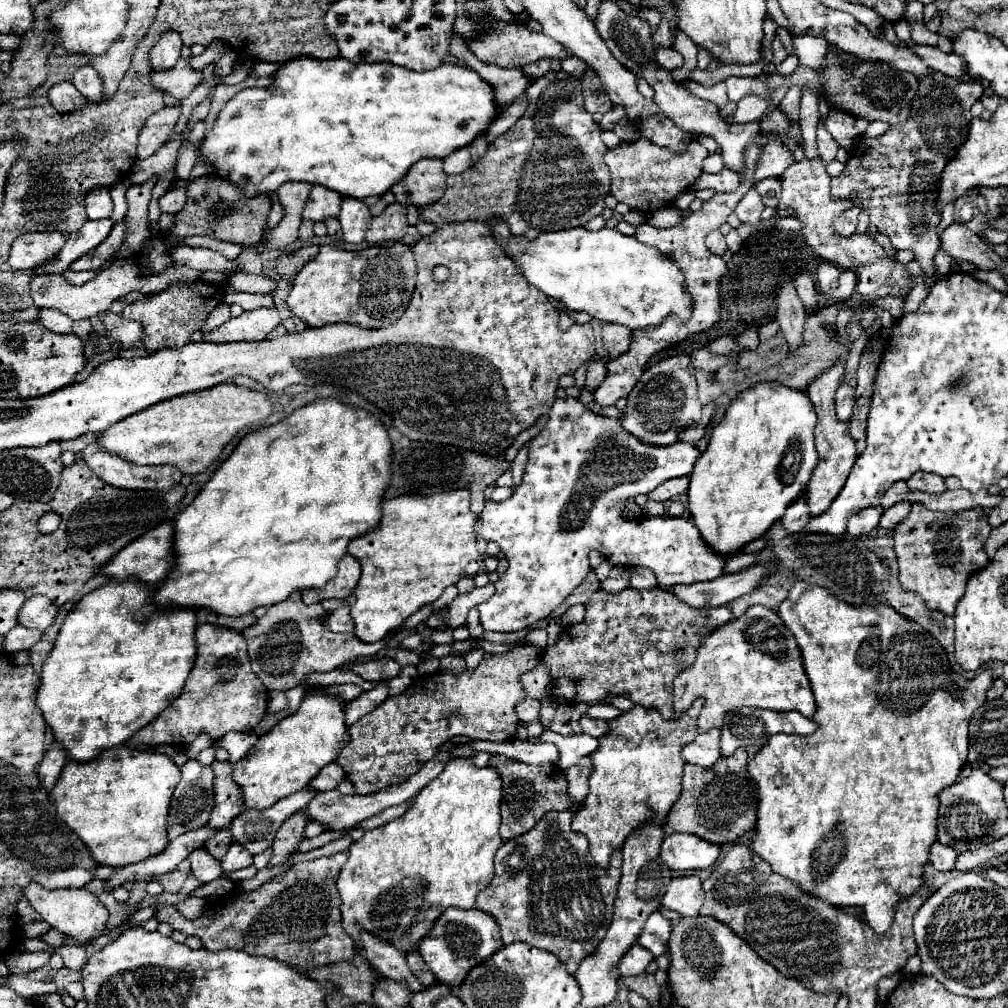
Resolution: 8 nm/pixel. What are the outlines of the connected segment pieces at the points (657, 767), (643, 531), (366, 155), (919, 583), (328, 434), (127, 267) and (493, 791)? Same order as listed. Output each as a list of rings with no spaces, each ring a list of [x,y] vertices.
[[[696,699],[688,711],[670,721],[654,707],[632,707],[610,719],[608,733],[598,739],[598,749],[590,755],[590,791],[582,807],[572,817],[572,829],[588,837],[590,853],[600,867],[608,867],[612,849],[622,847],[626,837],[646,821],[664,823],[666,813],[682,791],[684,761],[680,749],[698,735],[696,717],[704,699]]]
[[[574,397],[556,399],[548,415],[550,419],[546,427],[530,443],[522,483],[514,489],[510,499],[500,503],[486,501],[484,511],[480,513],[480,537],[494,541],[508,561],[506,573],[494,583],[496,593],[486,603],[478,605],[480,623],[486,631],[520,631],[540,619],[550,617],[588,575],[588,553],[592,549],[602,551],[612,565],[650,569],[660,587],[710,581],[724,573],[724,559],[716,551],[710,551],[692,521],[668,515],[638,519],[626,519],[622,515],[628,499],[652,491],[666,479],[690,475],[700,455],[696,447],[682,441],[666,447],[642,443],[624,431],[622,419],[598,415],[586,409]]]
[[[300,55],[300,59],[288,59],[286,63],[280,65],[280,69],[274,73],[272,83],[268,87],[248,87],[236,93],[220,111],[218,119],[214,121],[214,127],[210,129],[208,137],[200,143],[198,155],[206,165],[214,167],[214,173],[218,177],[230,179],[234,185],[238,185],[246,197],[256,197],[262,193],[274,193],[282,183],[286,181],[306,181],[306,183],[318,183],[324,185],[340,195],[350,195],[358,199],[366,199],[370,195],[382,195],[386,193],[396,181],[400,181],[406,171],[420,159],[420,157],[440,157],[444,159],[450,155],[454,149],[470,145],[476,135],[488,129],[488,125],[496,119],[496,103],[492,95],[492,87],[480,79],[480,75],[468,67],[462,65],[452,65],[452,63],[442,63],[440,67],[432,71],[408,71],[404,67],[392,65],[392,63],[348,63],[344,57],[336,59],[308,59],[308,55]]]
[[[912,503],[910,515],[894,529],[894,551],[896,551],[896,559],[900,565],[902,587],[908,591],[920,593],[930,609],[938,609],[938,611],[944,611],[946,615],[954,615],[956,603],[964,595],[968,577],[988,563],[984,543],[986,543],[990,531],[992,531],[992,527],[986,519],[984,509],[980,509],[980,507],[960,511],[960,513],[952,513],[952,511],[940,513],[940,511],[928,511],[922,503]]]
[[[318,399],[306,407],[296,409],[288,419],[268,425],[264,429],[256,429],[252,433],[246,433],[238,447],[232,451],[232,455],[218,467],[216,475],[204,485],[204,489],[198,493],[198,497],[176,517],[174,521],[174,533],[176,533],[176,567],[168,575],[168,579],[160,585],[160,589],[154,595],[154,601],[162,607],[176,605],[176,607],[204,607],[222,615],[238,617],[244,613],[254,611],[260,605],[274,605],[278,601],[284,601],[294,591],[304,589],[320,589],[336,575],[336,567],[340,559],[348,553],[350,539],[360,537],[362,533],[368,533],[368,529],[374,529],[380,525],[382,519],[382,501],[384,491],[388,487],[388,475],[392,475],[392,441],[388,437],[386,427],[380,419],[370,415],[364,409],[354,409],[352,405],[344,405],[336,399]]]
[[[128,257],[128,259],[118,259],[116,263],[112,263],[112,267],[104,269],[100,275],[96,275],[96,279],[90,279],[88,283],[76,287],[66,283],[66,279],[62,275],[34,275],[32,283],[30,283],[30,295],[36,303],[36,307],[50,307],[50,309],[58,309],[62,313],[66,313],[70,319],[78,321],[78,319],[88,319],[94,317],[102,311],[108,311],[110,303],[114,303],[118,297],[130,293],[130,291],[142,291],[142,293],[158,293],[174,283],[190,283],[190,281],[198,281],[200,273],[188,267],[168,267],[168,271],[160,271],[160,275],[140,275],[140,267],[136,267],[136,259]]]
[[[450,759],[444,771],[414,797],[412,807],[402,817],[366,831],[360,841],[350,845],[350,857],[340,871],[338,893],[342,897],[342,927],[356,941],[356,947],[360,947],[360,929],[366,929],[402,953],[412,951],[444,909],[474,907],[478,891],[494,877],[494,853],[502,845],[498,833],[500,799],[502,779],[494,767],[476,767],[470,759]]]

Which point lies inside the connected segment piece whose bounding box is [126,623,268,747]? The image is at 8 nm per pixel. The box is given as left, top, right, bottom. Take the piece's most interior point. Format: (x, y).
(222, 694)

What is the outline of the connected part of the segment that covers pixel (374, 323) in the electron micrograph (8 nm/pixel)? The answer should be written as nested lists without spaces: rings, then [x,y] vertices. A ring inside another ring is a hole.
[[[384,241],[360,251],[320,245],[316,259],[308,261],[294,277],[286,303],[310,327],[356,323],[366,329],[382,329],[394,325],[404,315],[416,289],[416,271],[414,251],[402,241]]]

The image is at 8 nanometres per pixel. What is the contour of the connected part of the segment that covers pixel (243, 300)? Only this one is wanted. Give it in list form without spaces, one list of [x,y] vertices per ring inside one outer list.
[[[230,293],[228,303],[238,303],[244,311],[258,307],[274,307],[274,299],[266,293]]]

